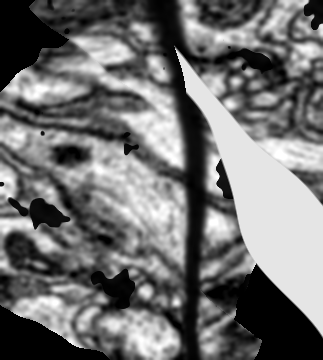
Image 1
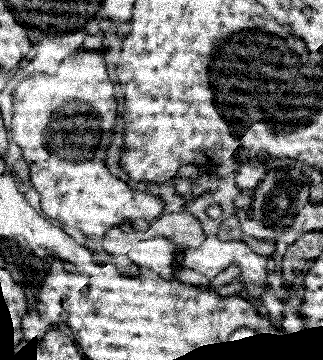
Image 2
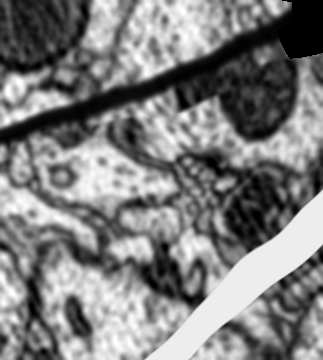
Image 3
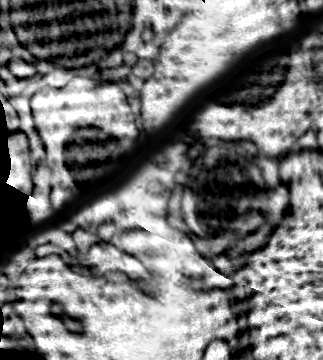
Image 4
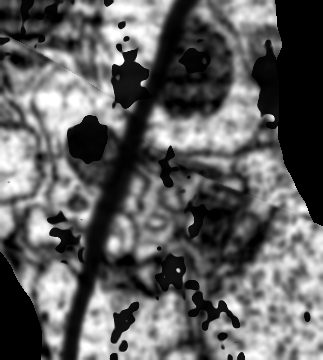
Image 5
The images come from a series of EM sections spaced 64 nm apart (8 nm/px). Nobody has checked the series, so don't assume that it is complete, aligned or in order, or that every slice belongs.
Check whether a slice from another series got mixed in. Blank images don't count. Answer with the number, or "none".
1

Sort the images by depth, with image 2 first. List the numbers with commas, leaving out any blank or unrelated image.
2, 3, 4, 5

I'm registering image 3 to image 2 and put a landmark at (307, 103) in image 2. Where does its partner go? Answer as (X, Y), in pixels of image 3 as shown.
(281, 99)

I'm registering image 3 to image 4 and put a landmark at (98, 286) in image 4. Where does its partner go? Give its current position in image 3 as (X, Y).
(109, 274)

